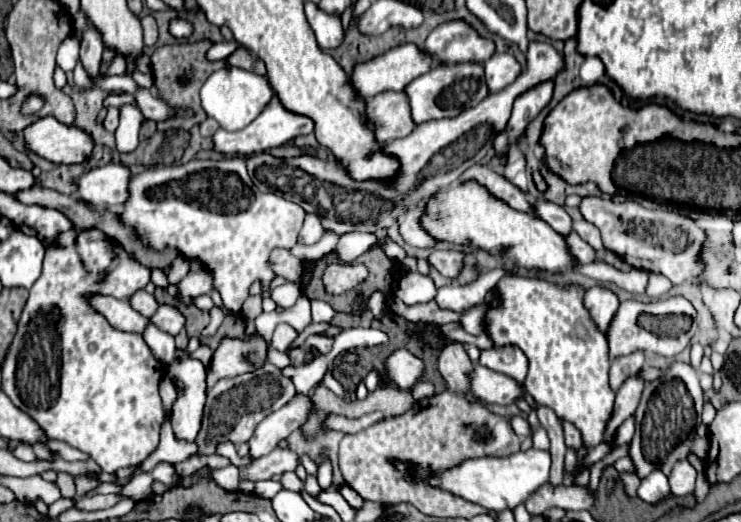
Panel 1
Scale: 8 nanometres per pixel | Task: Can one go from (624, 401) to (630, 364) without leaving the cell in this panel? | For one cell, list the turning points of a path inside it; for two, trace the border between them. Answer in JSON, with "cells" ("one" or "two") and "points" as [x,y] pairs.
{"cells":"two","points":[[616,393],[627,378],[637,374]]}

